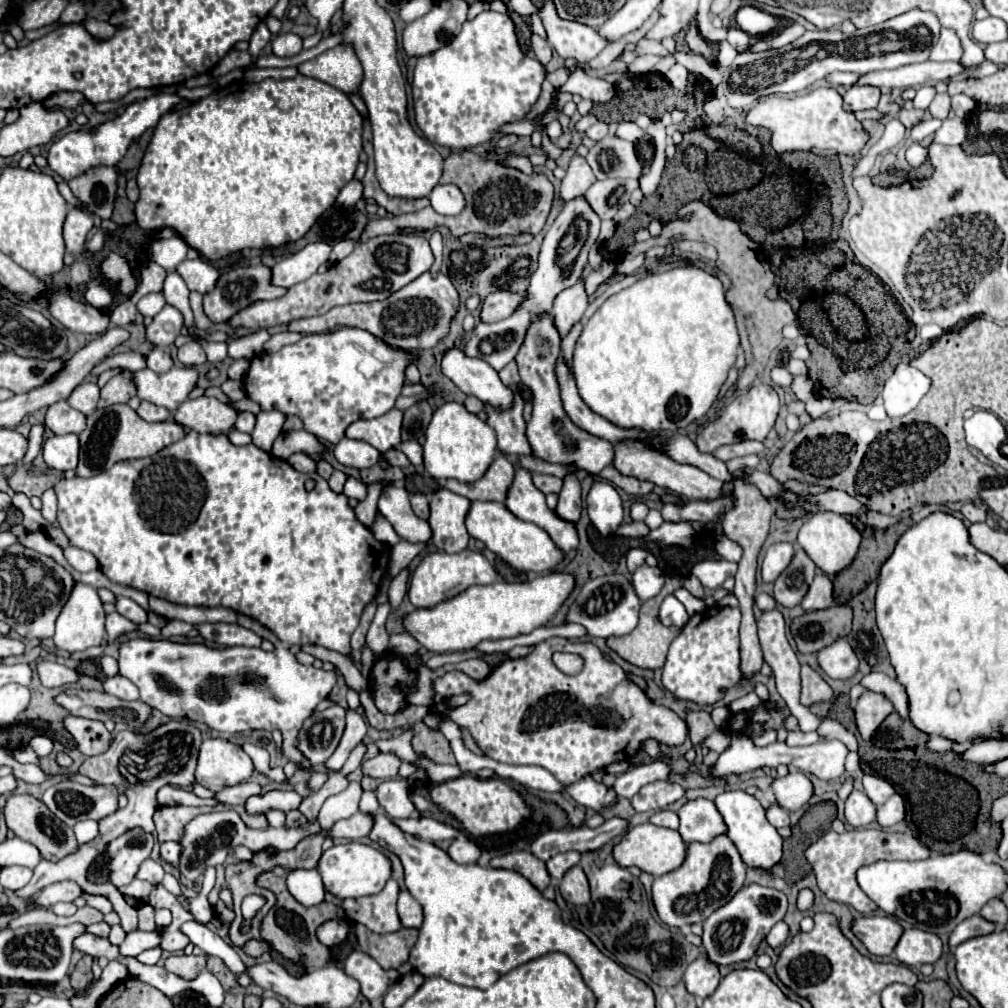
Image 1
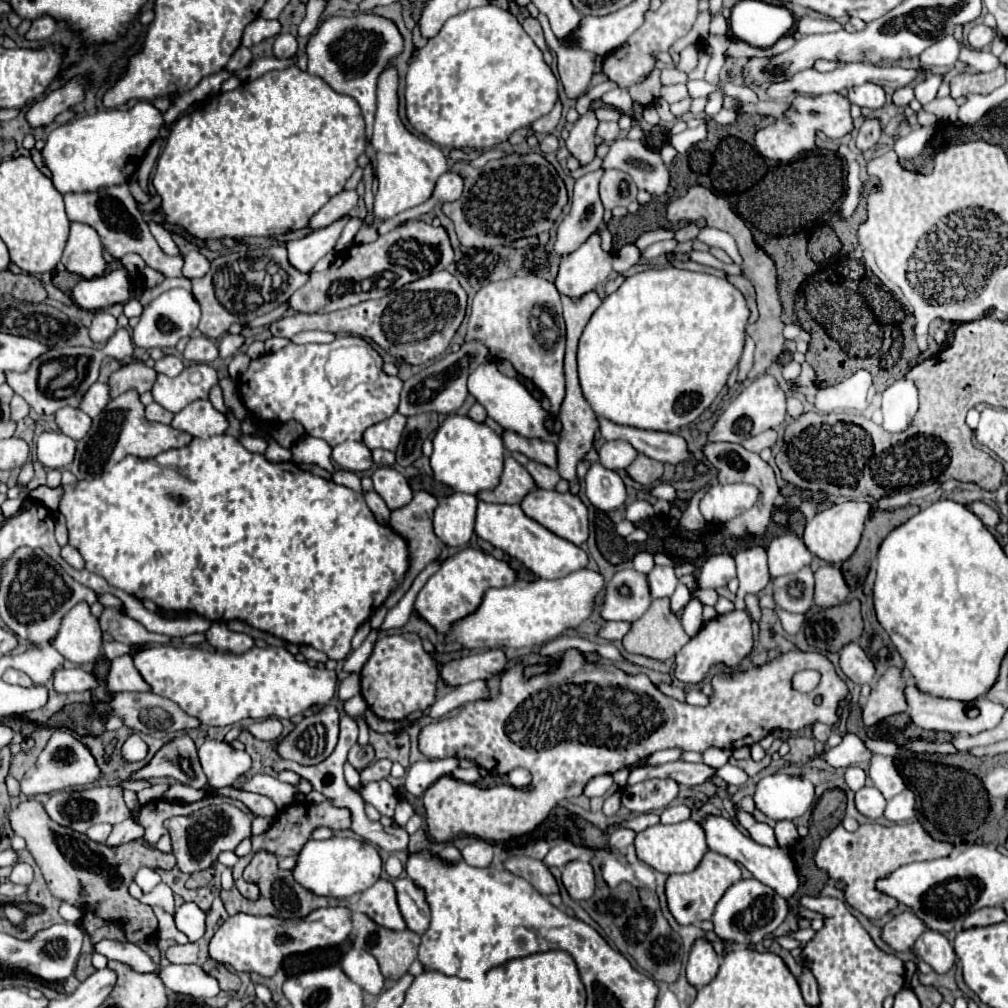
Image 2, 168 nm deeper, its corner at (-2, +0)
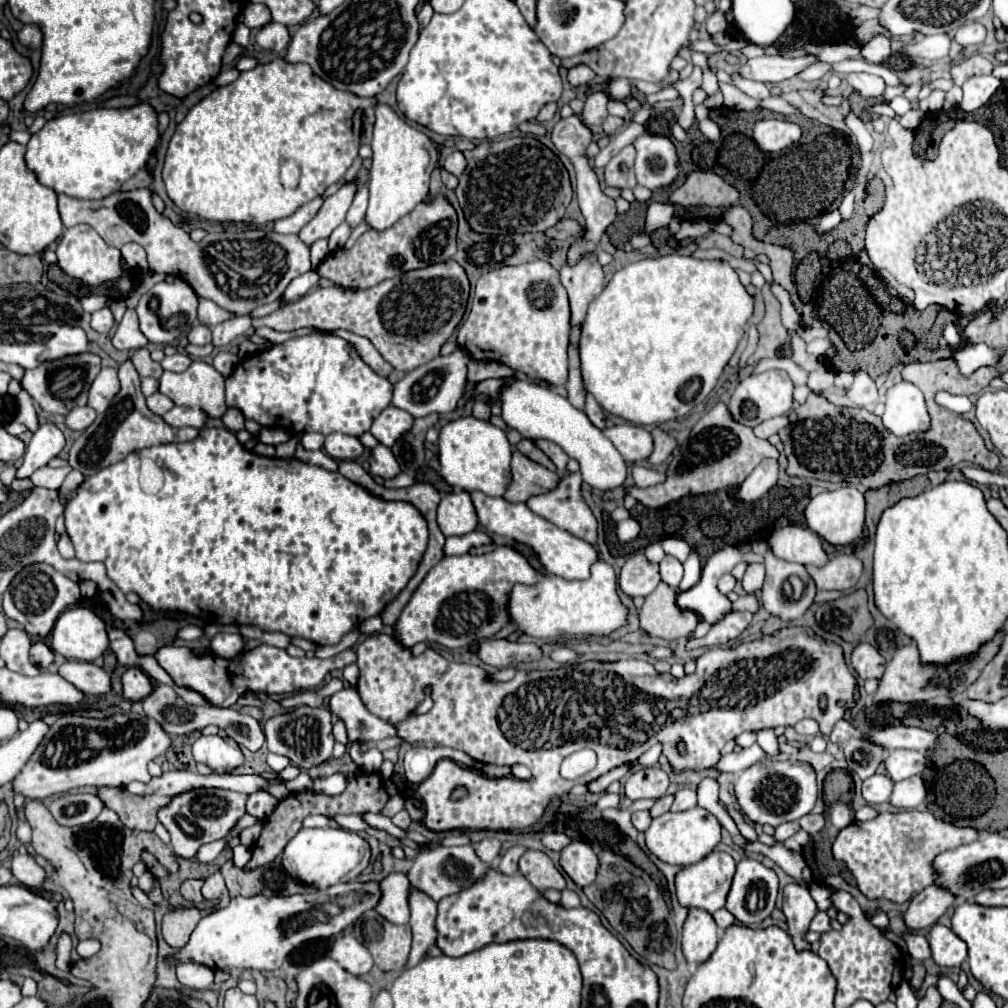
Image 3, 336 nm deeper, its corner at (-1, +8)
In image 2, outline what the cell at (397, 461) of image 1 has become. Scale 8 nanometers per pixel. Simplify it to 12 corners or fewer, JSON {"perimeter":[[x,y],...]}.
{"perimeter":[[372,450],[378,466],[392,466],[396,456],[390,450]]}

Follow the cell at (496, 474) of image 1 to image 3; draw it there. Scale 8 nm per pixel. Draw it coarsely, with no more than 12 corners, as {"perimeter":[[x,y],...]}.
{"perimeter":[[513,450],[509,502],[555,488],[559,476]]}

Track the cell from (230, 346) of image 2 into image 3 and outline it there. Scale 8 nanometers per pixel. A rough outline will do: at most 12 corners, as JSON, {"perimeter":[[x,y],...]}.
{"perimeter":[[249,316],[213,328],[213,346],[229,346],[251,328]]}

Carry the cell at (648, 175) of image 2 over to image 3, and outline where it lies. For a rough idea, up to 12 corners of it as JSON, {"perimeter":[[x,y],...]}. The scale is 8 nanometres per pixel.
{"perimeter":[[641,134],[633,142],[637,182],[649,190],[677,178],[669,138]]}

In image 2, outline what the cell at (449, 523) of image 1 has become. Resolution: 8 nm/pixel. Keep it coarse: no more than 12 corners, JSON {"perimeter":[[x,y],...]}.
{"perimeter":[[454,492],[434,512],[434,532],[460,548],[474,534],[476,496]]}

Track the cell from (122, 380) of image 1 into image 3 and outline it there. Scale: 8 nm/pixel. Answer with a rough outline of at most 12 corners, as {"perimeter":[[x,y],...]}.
{"perimeter":[[147,348],[133,352],[129,360],[141,378],[159,378],[161,364],[149,358]]}

